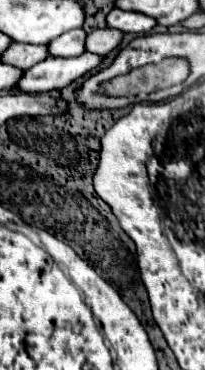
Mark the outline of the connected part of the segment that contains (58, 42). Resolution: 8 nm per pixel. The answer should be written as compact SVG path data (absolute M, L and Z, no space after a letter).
M77 28L77 30L69 30L61 36L57 36L53 42L49 42L49 54L51 56L79 56L85 52L85 30Z

